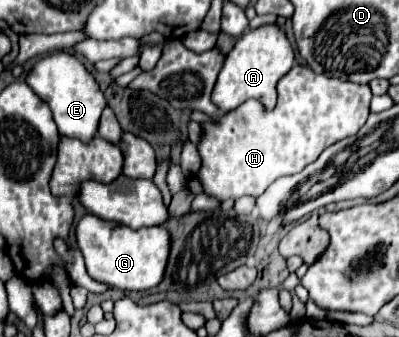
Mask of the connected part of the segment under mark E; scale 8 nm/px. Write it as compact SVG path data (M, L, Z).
M54 52L50 56L44 56L34 66L34 70L26 74L26 82L50 106L54 122L62 136L90 142L98 134L98 122L100 122L102 110L106 108L106 100L94 76L72 54Z

